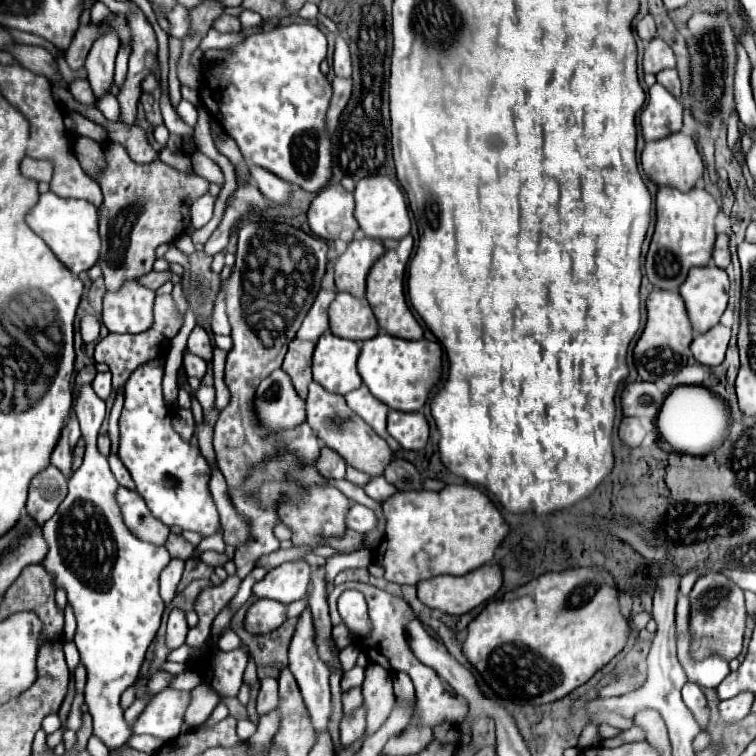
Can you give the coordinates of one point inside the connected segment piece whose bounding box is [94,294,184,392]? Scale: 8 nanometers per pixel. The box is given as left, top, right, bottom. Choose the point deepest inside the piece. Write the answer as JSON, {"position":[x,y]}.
{"position":[123,353]}

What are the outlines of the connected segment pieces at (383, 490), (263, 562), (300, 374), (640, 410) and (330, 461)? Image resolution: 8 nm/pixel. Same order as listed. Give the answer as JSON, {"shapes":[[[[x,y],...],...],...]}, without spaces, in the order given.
{"shapes":[[[[376,476],[376,478],[372,478],[372,480],[364,486],[364,492],[366,492],[372,500],[376,500],[378,504],[382,504],[384,500],[388,500],[388,498],[396,492],[396,488],[394,488],[392,484],[388,484],[384,476]]],[[[290,548],[290,550],[276,550],[272,554],[266,554],[266,556],[260,556],[256,560],[256,566],[266,566],[266,568],[276,568],[288,560],[296,560],[296,558],[302,558],[304,554],[308,552],[308,548]]],[[[294,338],[290,340],[288,354],[282,364],[282,370],[290,374],[292,384],[302,398],[306,398],[308,384],[312,382],[312,352],[314,352],[314,344],[310,344],[310,340]]],[[[630,382],[626,384],[620,396],[624,416],[638,416],[650,420],[656,418],[662,400],[664,394],[658,392],[658,388],[652,382]]],[[[322,446],[320,448],[320,456],[316,460],[316,470],[326,478],[344,478],[346,464],[342,462],[340,456],[336,456],[334,450]]]]}

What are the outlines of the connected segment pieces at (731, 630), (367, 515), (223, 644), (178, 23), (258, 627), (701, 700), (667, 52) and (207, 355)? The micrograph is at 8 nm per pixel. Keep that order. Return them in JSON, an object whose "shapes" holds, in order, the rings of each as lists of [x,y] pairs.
{"shapes":[[[[708,572],[700,576],[690,592],[692,602],[692,618],[690,630],[696,638],[694,642],[694,658],[702,660],[710,652],[722,654],[726,660],[732,660],[742,650],[742,634],[746,622],[746,606],[744,606],[744,592],[738,588],[730,578],[720,572]]],[[[352,504],[348,518],[346,518],[346,524],[348,524],[348,528],[352,528],[358,534],[368,534],[376,528],[378,518],[372,508],[362,506],[362,504]]],[[[227,631],[219,638],[218,648],[221,651],[231,651],[240,647],[241,644],[242,641],[235,632]]],[[[177,3],[174,6],[174,10],[168,14],[168,22],[172,24],[172,30],[170,30],[170,36],[176,36],[176,38],[184,38],[188,34],[188,24],[190,20],[188,17],[188,10],[183,5]]],[[[256,600],[244,618],[244,628],[250,634],[266,634],[286,620],[286,606],[276,600]]],[[[686,682],[684,688],[682,688],[682,700],[684,700],[684,704],[690,708],[690,712],[694,714],[694,718],[698,720],[700,728],[706,728],[706,724],[708,724],[708,720],[710,720],[710,708],[708,708],[706,696],[704,696],[704,692],[700,690],[700,686]]],[[[654,38],[644,52],[644,72],[658,74],[666,68],[676,68],[674,52],[662,38]]],[[[196,326],[192,330],[192,334],[188,338],[188,350],[202,356],[202,360],[206,360],[206,362],[212,362],[212,344],[202,326]]]]}

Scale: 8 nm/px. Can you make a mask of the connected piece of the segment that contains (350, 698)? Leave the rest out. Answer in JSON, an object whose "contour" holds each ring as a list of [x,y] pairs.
{"contour":[[[358,686],[342,692],[342,704],[344,704],[344,712],[352,712],[354,708],[362,706],[362,688]]]}

